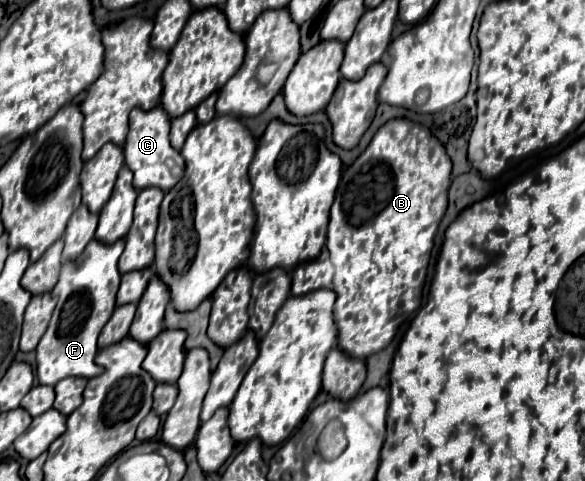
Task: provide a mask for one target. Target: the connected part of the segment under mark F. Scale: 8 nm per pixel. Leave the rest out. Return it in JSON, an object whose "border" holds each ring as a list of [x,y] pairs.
{"border":[[[91,240],[91,244],[87,244],[83,256],[75,264],[63,264],[59,282],[51,290],[51,294],[57,296],[57,306],[53,310],[47,332],[37,344],[39,384],[55,386],[67,376],[93,378],[103,372],[95,364],[97,336],[105,322],[111,318],[111,312],[115,310],[115,294],[121,278],[117,270],[117,260],[123,248],[123,240],[117,240],[115,244],[101,244],[97,240]]]}

